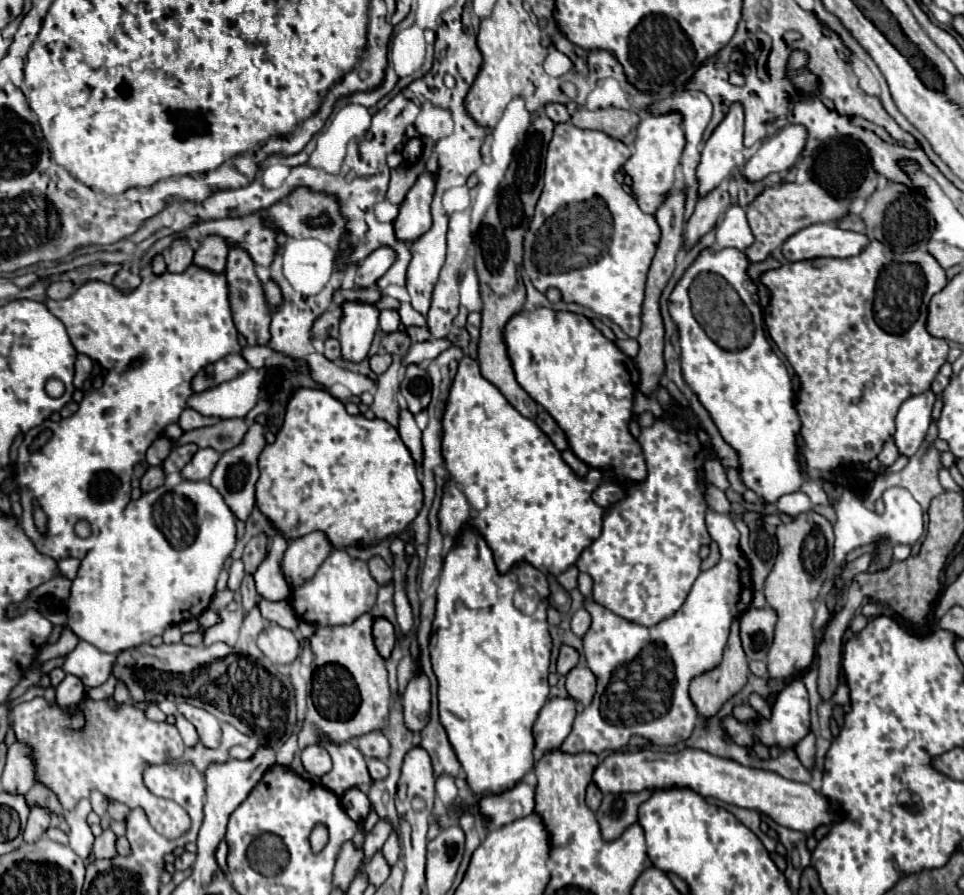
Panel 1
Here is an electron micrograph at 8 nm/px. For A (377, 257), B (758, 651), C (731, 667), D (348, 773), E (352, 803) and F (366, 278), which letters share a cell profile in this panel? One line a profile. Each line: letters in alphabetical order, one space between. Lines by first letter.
A F
B
C
D
E

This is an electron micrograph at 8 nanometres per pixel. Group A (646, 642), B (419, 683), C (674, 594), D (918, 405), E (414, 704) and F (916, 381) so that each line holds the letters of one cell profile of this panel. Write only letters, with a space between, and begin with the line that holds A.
A
B E
C
D
F

